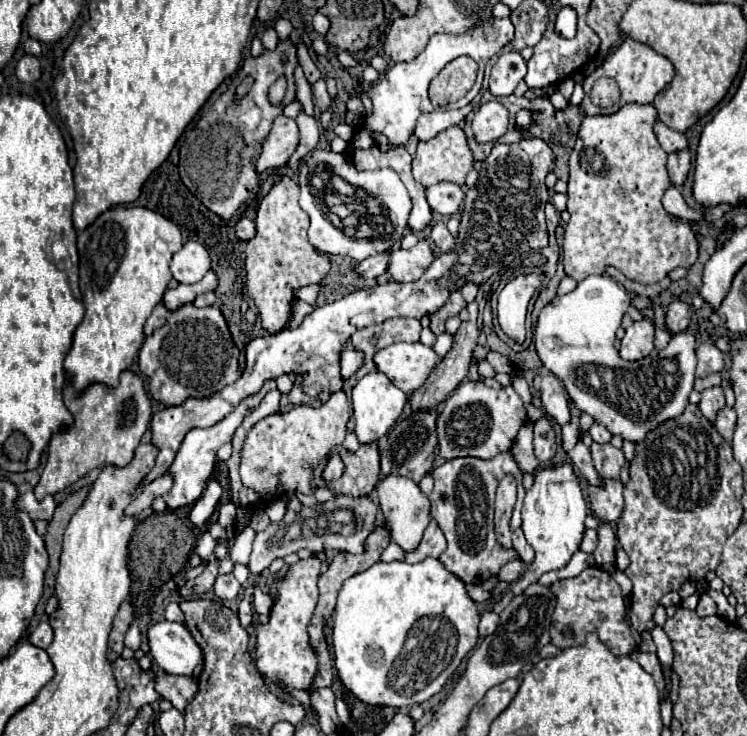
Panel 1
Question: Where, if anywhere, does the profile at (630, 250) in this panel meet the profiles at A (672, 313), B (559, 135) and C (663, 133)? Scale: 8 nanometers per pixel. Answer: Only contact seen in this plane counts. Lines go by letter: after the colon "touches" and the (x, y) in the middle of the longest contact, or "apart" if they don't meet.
A: apart
B: touches (573, 148)
C: touches (657, 138)

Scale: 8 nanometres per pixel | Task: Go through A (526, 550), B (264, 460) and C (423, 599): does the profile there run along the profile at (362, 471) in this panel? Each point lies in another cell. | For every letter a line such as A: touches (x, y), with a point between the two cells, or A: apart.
A: apart
B: touches (319, 463)
C: apart

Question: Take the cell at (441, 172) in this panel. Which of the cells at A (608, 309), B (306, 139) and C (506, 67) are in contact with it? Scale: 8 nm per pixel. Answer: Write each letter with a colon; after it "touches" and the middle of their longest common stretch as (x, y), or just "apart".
A: apart
B: apart
C: apart

